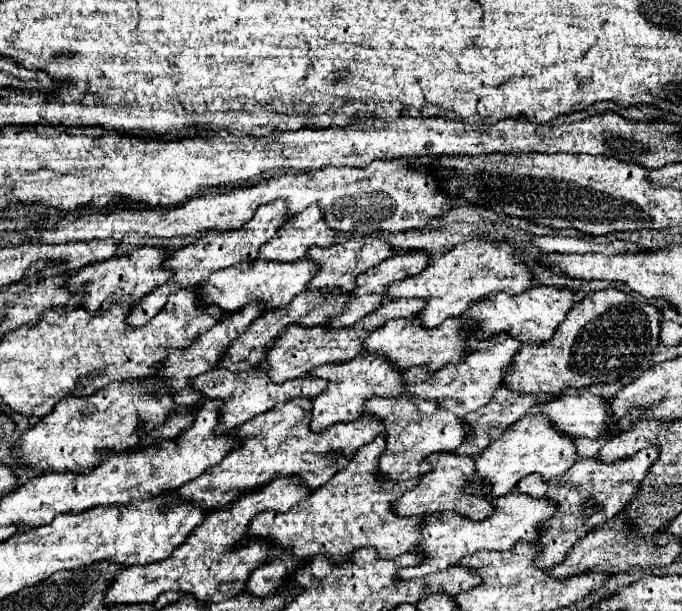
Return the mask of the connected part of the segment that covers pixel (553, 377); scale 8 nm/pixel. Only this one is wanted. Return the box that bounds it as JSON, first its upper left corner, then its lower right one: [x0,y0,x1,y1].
[502,288,660,394]

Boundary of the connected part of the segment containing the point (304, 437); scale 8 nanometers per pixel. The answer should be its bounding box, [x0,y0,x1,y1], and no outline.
[176,400,380,510]

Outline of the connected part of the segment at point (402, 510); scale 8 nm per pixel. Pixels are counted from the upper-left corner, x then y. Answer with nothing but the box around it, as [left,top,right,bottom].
[392,452,492,520]

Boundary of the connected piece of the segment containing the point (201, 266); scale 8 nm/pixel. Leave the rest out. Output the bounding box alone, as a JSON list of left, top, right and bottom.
[164,204,288,288]

